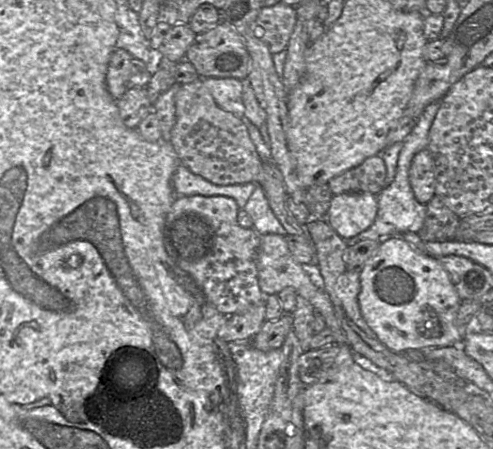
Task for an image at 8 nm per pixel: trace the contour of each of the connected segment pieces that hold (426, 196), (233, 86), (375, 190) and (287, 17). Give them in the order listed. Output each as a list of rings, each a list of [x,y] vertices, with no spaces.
[[[425,148],[412,159],[409,181],[416,200],[424,205],[435,195],[435,164],[430,151]]]
[[[205,77],[202,79],[216,104],[241,119],[245,107],[242,101],[244,80],[237,78]]]
[[[381,155],[367,158],[359,166],[349,169],[328,182],[333,195],[370,193],[378,196],[385,186],[386,165]]]
[[[282,2],[263,6],[254,24],[254,35],[268,46],[272,55],[277,54],[287,48],[296,20],[296,7]]]

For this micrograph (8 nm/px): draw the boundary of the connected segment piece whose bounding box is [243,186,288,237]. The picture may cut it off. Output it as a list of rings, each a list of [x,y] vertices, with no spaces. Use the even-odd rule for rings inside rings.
[[[257,186],[243,208],[250,216],[252,228],[259,234],[277,234],[286,236],[288,233],[274,215],[261,186]]]

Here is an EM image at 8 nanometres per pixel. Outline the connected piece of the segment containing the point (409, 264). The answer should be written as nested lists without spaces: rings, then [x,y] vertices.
[[[392,236],[382,239],[375,254],[366,262],[362,272],[360,273],[360,292],[358,295],[358,303],[363,318],[375,333],[375,338],[380,340],[389,350],[396,353],[404,353],[406,351],[424,351],[429,348],[461,346],[464,336],[469,329],[469,327],[457,325],[457,312],[462,300],[453,286],[446,269],[442,266],[438,258],[426,255],[414,246],[411,246],[403,239],[403,236]]]

